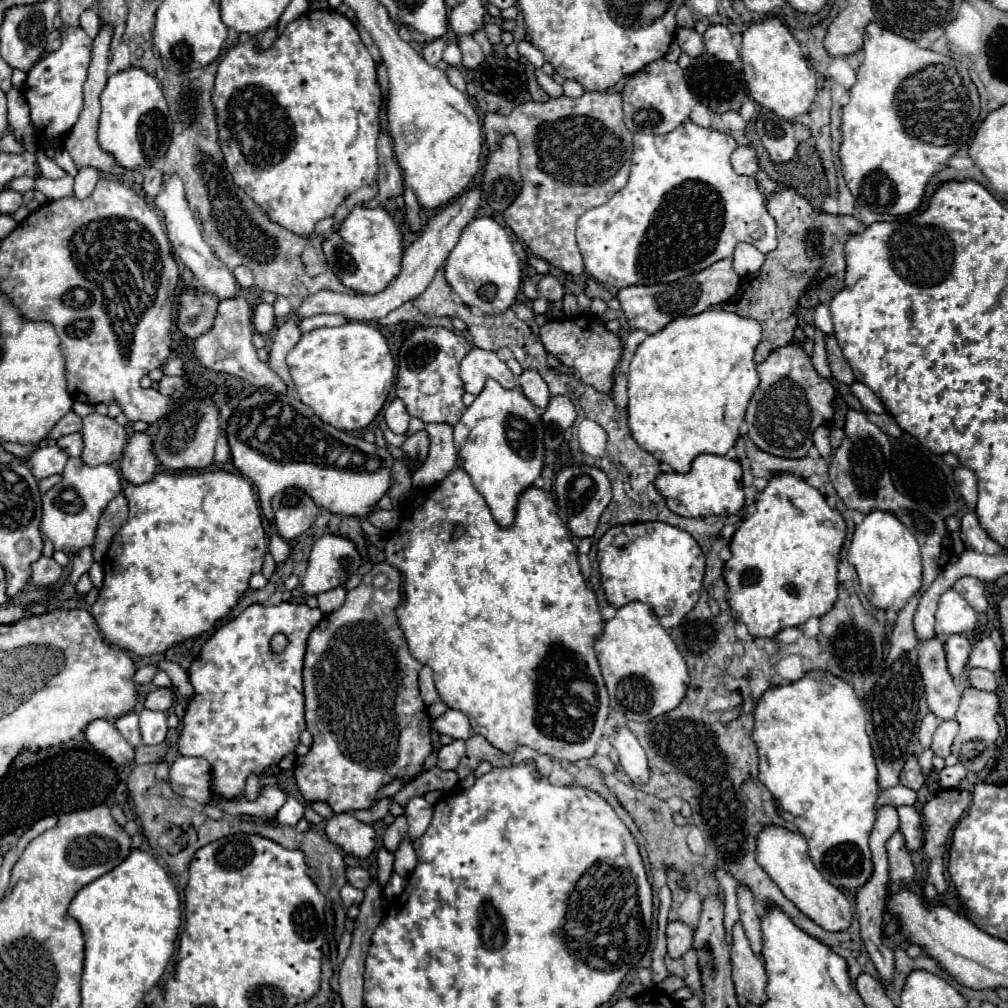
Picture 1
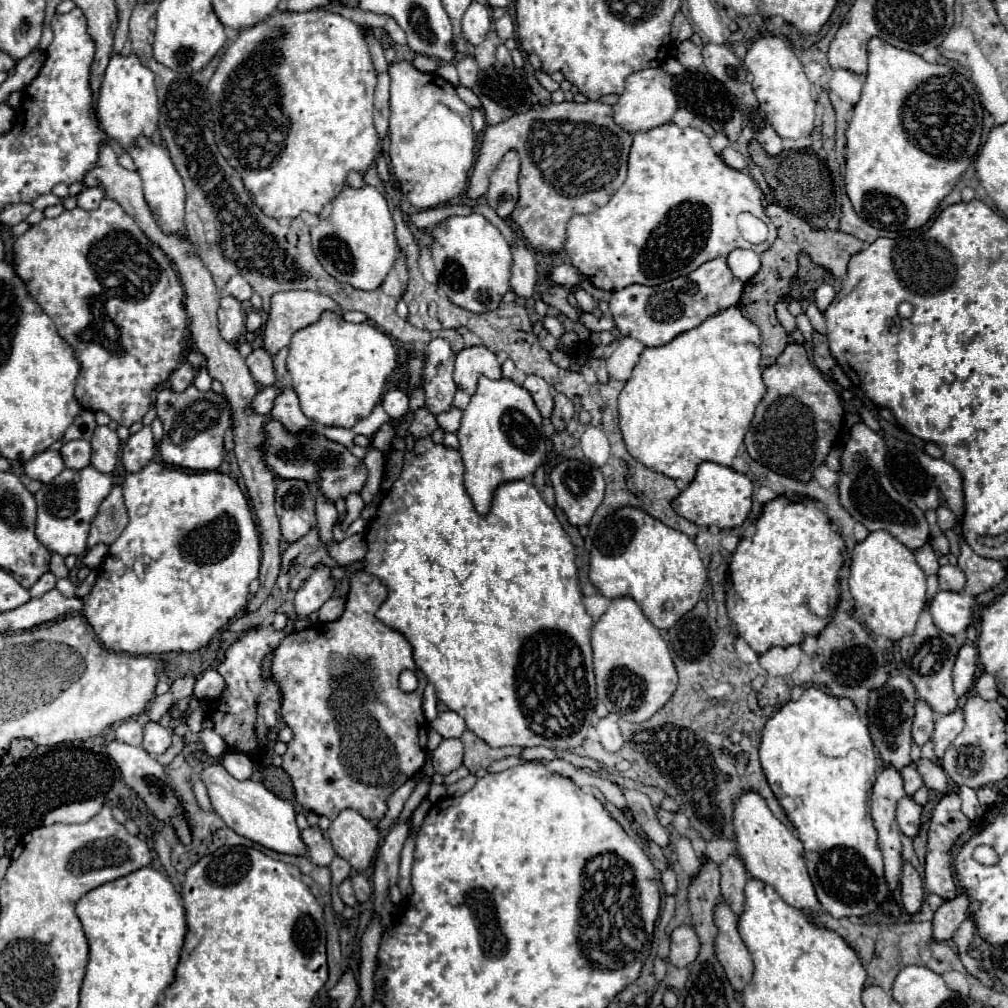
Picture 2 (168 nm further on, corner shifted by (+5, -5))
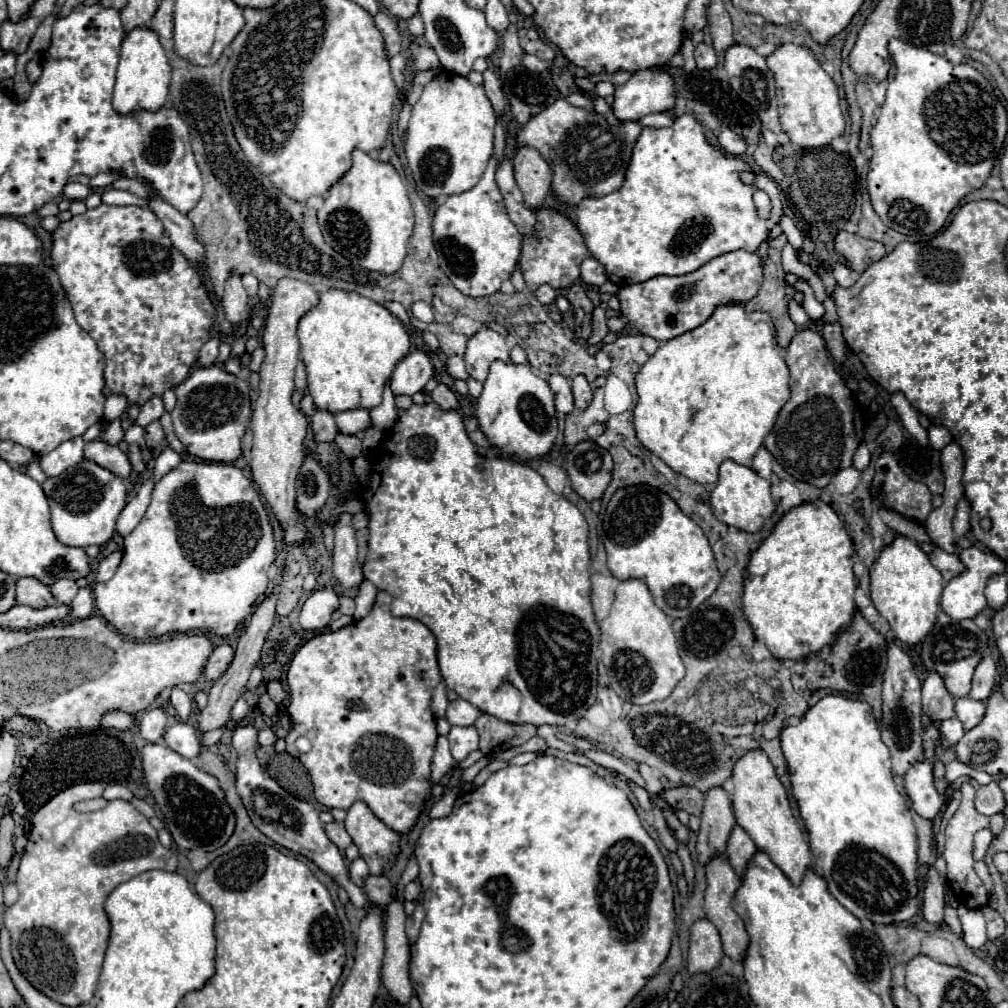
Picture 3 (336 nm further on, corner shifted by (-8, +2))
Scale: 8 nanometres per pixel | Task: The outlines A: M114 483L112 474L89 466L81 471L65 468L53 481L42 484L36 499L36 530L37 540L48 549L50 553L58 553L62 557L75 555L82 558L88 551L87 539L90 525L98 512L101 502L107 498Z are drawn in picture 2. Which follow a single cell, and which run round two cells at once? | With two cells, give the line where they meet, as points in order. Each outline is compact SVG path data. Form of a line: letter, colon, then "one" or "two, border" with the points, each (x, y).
A: one

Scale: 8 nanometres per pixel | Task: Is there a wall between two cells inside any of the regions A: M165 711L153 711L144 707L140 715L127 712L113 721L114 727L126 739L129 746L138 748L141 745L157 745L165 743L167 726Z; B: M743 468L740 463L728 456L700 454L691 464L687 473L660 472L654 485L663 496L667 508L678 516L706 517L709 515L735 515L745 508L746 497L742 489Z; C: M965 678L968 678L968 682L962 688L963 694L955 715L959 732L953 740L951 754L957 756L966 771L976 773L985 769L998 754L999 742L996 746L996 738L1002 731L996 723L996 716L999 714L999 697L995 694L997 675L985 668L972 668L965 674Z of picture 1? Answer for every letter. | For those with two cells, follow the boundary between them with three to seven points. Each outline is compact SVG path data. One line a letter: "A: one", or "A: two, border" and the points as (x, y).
A: two, border (139, 715), (138, 730), (143, 744)
B: one
C: two, border (966, 686), (980, 689), (994, 691)

